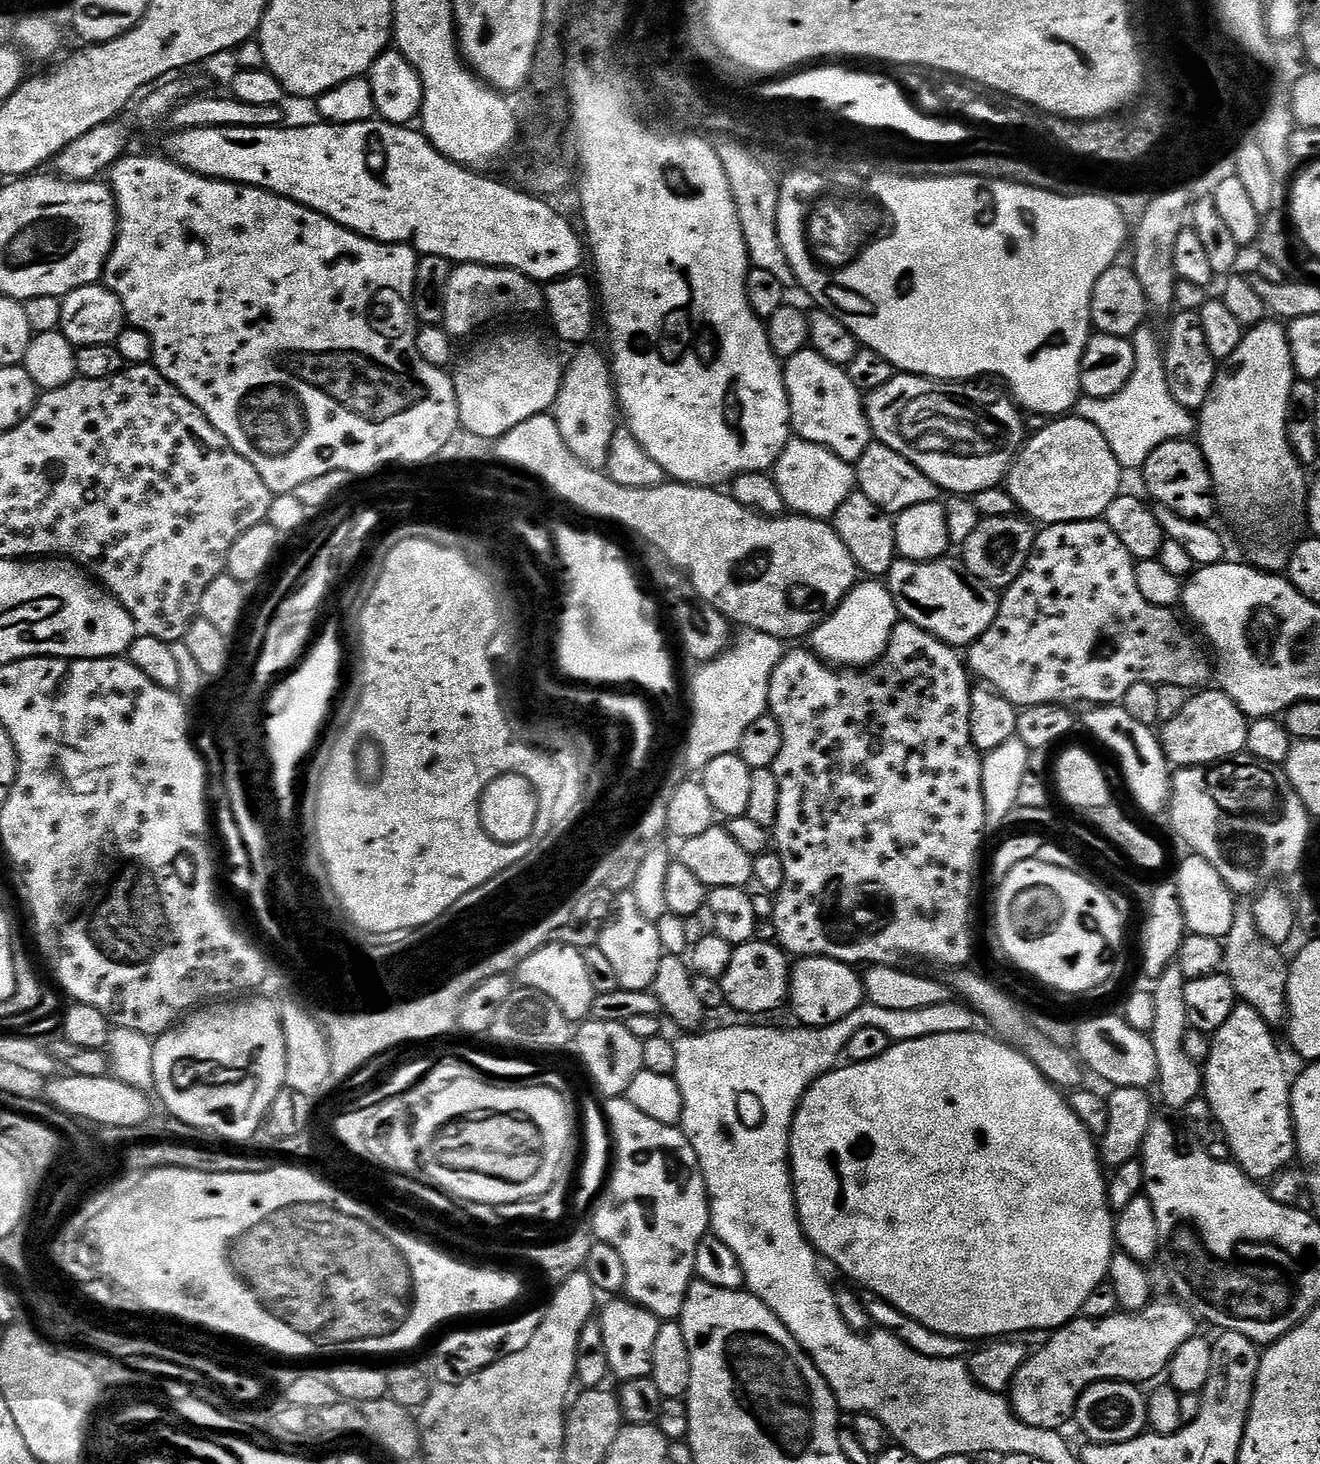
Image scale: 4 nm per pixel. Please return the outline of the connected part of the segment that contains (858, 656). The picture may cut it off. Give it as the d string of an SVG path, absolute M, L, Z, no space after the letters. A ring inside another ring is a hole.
M868 578L857 583L846 599L812 631L810 648L826 664L844 670L863 670L884 655L897 622L896 603L890 590L883 583Z

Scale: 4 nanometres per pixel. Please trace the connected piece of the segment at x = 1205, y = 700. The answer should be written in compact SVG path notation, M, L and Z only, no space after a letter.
M1208 690L1197 691L1195 695L1188 699L1181 713L1175 718L1163 721L1162 727L1159 729L1160 744L1164 748L1169 765L1175 766L1177 769L1203 768L1219 764L1221 760L1231 760L1239 757L1248 747L1249 717L1245 716L1240 707L1224 691L1204 691Z

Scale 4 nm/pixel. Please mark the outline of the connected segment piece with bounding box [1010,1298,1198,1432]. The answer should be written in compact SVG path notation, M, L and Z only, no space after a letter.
M1157 1299L1146 1305L1141 1312L1127 1313L1123 1310L1114 1316L1107 1316L1101 1320L1086 1320L1077 1318L1057 1328L1051 1333L1048 1344L1041 1346L1037 1352L1033 1351L1018 1374L1012 1379L1010 1389L1010 1403L1016 1411L1016 1417L1026 1426L1038 1426L1038 1430L1054 1430L1060 1432L1075 1417L1076 1407L1082 1394L1090 1386L1103 1380L1120 1380L1123 1384L1144 1386L1147 1380L1155 1376L1165 1375L1170 1358L1186 1343L1197 1335L1195 1315L1183 1303L1175 1299Z

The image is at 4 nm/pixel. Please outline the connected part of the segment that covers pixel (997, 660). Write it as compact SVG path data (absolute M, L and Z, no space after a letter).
M1103 519L1099 520L1079 520L1078 522L1070 522L1069 524L1049 524L1039 529L1036 537L1036 544L1032 548L1032 556L1026 562L1026 566L1022 570L1022 574L1016 579L1009 588L1003 589L1000 596L1000 609L998 614L994 618L994 622L986 630L986 634L982 634L978 639L970 645L966 652L966 664L970 669L971 675L976 676L977 681L983 682L987 687L993 688L995 692L1000 693L1001 696L1006 698L1006 702L1010 702L1015 708L1029 708L1030 706L1038 706L1039 704L1063 704L1065 706L1073 706L1072 704L1084 704L1083 706L1116 706L1121 703L1126 694L1126 690L1130 690L1130 686L1138 686L1138 682L1146 682L1147 684L1155 684L1157 686L1161 684L1173 684L1174 686L1182 686L1189 690L1199 689L1208 680L1208 664L1210 668L1210 660L1204 657L1202 649L1196 645L1196 640L1187 632L1186 629L1180 625L1180 620L1175 616L1175 611L1172 608L1163 608L1162 606L1154 606L1150 602L1146 602L1146 598L1142 598L1142 590L1138 590L1138 578L1136 577L1137 561L1132 559L1132 556L1126 550L1126 546L1122 546L1122 542L1118 542L1117 536L1114 534L1114 530L1110 530L1110 526L1105 524Z

